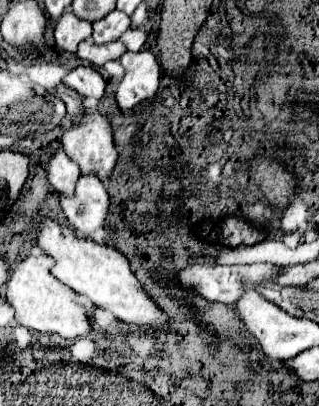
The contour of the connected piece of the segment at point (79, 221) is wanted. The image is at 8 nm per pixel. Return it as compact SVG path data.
M82 175L74 197L60 195L60 205L78 235L90 239L94 233L106 231L110 195L98 177Z

